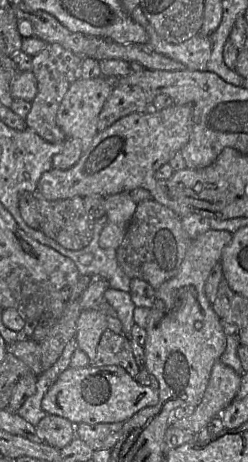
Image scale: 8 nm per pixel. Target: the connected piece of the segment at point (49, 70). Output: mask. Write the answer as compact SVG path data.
M48 43L32 57L31 71L37 80L37 94L31 101L31 109L24 120L27 127L49 143L63 143L67 139L56 123L56 114L70 85L81 78L82 59L57 43Z

